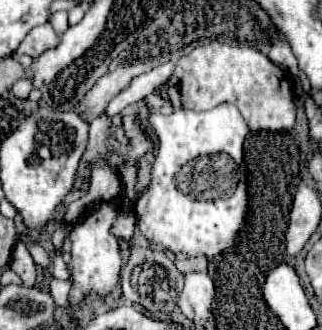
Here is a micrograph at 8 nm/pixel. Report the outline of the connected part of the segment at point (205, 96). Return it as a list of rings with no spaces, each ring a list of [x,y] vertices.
[[[212,42],[208,46],[194,48],[194,52],[178,60],[176,70],[166,80],[166,84],[144,98],[146,106],[150,110],[164,106],[170,86],[178,88],[182,108],[194,112],[210,110],[222,102],[234,104],[250,130],[290,130],[296,122],[296,102],[286,74],[262,52],[248,46],[240,48]]]

